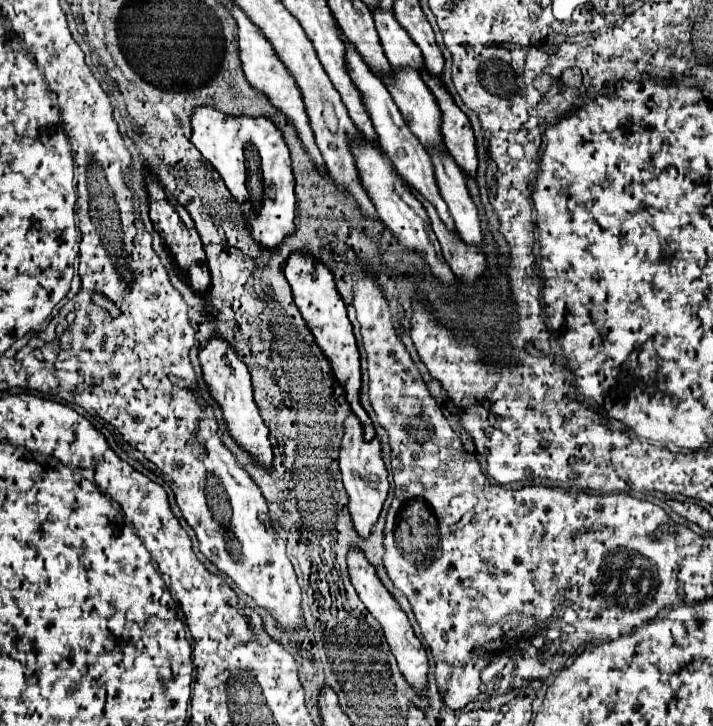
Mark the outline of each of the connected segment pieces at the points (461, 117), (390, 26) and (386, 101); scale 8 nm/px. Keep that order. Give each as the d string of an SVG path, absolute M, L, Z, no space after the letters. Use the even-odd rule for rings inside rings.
M423 71L421 75L423 75L423 81L427 83L427 87L431 89L431 93L435 95L439 109L443 113L441 133L443 133L447 151L451 153L451 157L463 169L465 175L475 177L479 159L477 159L477 149L475 149L473 127L471 127L467 115L453 103L453 97L449 95L449 91L445 89L445 85L439 79L429 77L427 71Z
M377 11L375 13L375 27L381 37L383 51L393 67L411 67L415 71L425 69L423 67L423 53L419 53L419 47L411 41L407 31L395 21L393 13Z
M343 39L343 41L347 43L347 69L351 69L351 79L355 81L355 85L359 87L359 91L361 91L361 95L363 95L365 107L367 107L369 117L371 117L371 121L373 121L373 127L375 127L375 131L377 131L377 135L379 135L379 143L381 143L383 151L387 153L389 161L393 163L393 167L395 167L397 175L401 177L401 181L403 181L409 189L417 191L423 199L431 201L431 205L435 205L435 209L437 209L441 221L447 225L447 229L451 229L451 231L455 233L455 223L451 221L451 213L449 213L449 209L447 209L447 205L445 205L445 201L443 201L443 197L441 197L441 193L439 193L439 187L435 185L435 173L433 173L433 165L431 165L429 153L419 145L419 141L417 141L417 139L413 137L413 133L407 129L407 123L403 121L403 117L401 117L401 113L399 113L399 109L397 109L393 97L389 95L387 87L383 85L383 81L377 79L377 77L371 73L371 69L363 63L363 59L361 59L361 55L355 51L355 47L349 45L347 39Z

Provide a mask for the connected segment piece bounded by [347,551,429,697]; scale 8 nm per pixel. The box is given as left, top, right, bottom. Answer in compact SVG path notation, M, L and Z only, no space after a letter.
M351 551L347 555L347 561L349 561L349 575L351 575L351 583L353 587L357 589L361 601L365 603L365 607L369 609L369 613L381 623L383 627L383 633L385 633L385 639L391 647L391 653L395 655L397 663L399 663L399 669L403 673L403 677L407 679L407 683L423 697L425 689L427 689L427 673L429 673L429 663L427 663L427 655L425 655L425 649L421 645L421 641L415 637L409 621L407 621L407 615L401 611L401 607L395 603L395 599L391 597L391 593L383 587L383 583L379 581L377 573L375 573L375 567L365 559L365 555L361 551Z

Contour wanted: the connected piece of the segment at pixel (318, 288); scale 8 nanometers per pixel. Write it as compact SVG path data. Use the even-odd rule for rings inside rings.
M295 253L287 259L287 267L285 267L285 277L293 289L293 301L299 307L301 313L307 315L307 327L311 329L315 343L319 345L319 349L323 349L323 355L327 357L327 361L331 361L331 369L335 373L335 379L339 381L339 385L343 385L345 389L345 399L351 405L353 413L359 417L365 437L367 441L371 441L375 437L375 429L371 425L369 415L365 413L365 409L359 403L359 393L361 393L361 369L359 369L359 351L355 345L355 335L353 335L353 327L347 319L347 311L345 311L345 303L341 299L341 295L335 289L335 281L331 271L321 265L319 261L315 261L313 257Z

